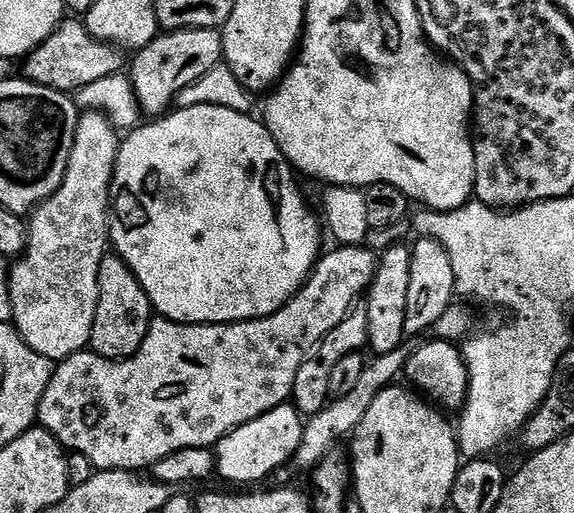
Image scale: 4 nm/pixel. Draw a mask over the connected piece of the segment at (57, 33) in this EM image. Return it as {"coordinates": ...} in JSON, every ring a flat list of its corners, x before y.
{"coordinates":[[67,16,33,53,22,59,21,66,23,66,23,70,21,70,21,74,29,82,36,82,45,88,60,90,62,94,71,94,85,88,85,84,93,84,93,80,105,80,105,76,124,73,125,58,123,62,123,57,125,57,125,54,120,47,112,46,109,42,102,42,94,38,87,31,86,21,75,16]]}

